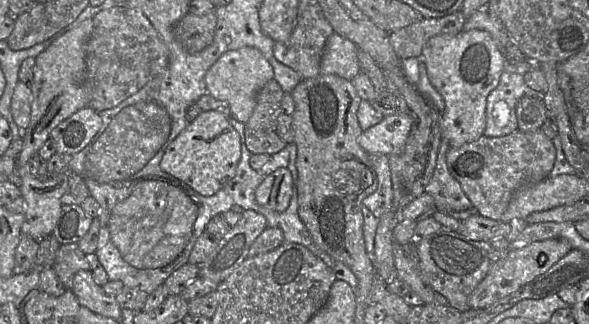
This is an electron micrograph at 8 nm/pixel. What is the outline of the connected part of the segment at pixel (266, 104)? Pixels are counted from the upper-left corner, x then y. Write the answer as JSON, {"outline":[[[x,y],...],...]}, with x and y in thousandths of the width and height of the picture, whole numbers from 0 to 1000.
{"outline":[[[465,244],[438,284],[435,330],[414,395],[416,444],[428,475],[465,478],[486,454],[487,441],[470,410],[470,373],[482,290]]]}

